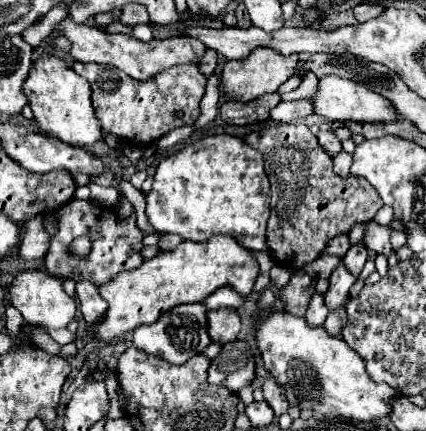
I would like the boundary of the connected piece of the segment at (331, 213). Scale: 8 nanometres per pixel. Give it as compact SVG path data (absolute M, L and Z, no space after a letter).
M303 121L297 123L279 123L279 125L267 125L263 129L251 131L245 141L263 153L265 159L265 173L271 181L271 219L267 223L267 245L277 261L277 265L283 265L291 271L299 271L303 265L315 261L321 251L325 249L327 241L349 233L349 229L355 223L371 221L375 213L383 207L381 197L377 191L361 177L339 177L333 173L333 159L323 151L323 147L317 143L317 137L309 131L309 127Z

